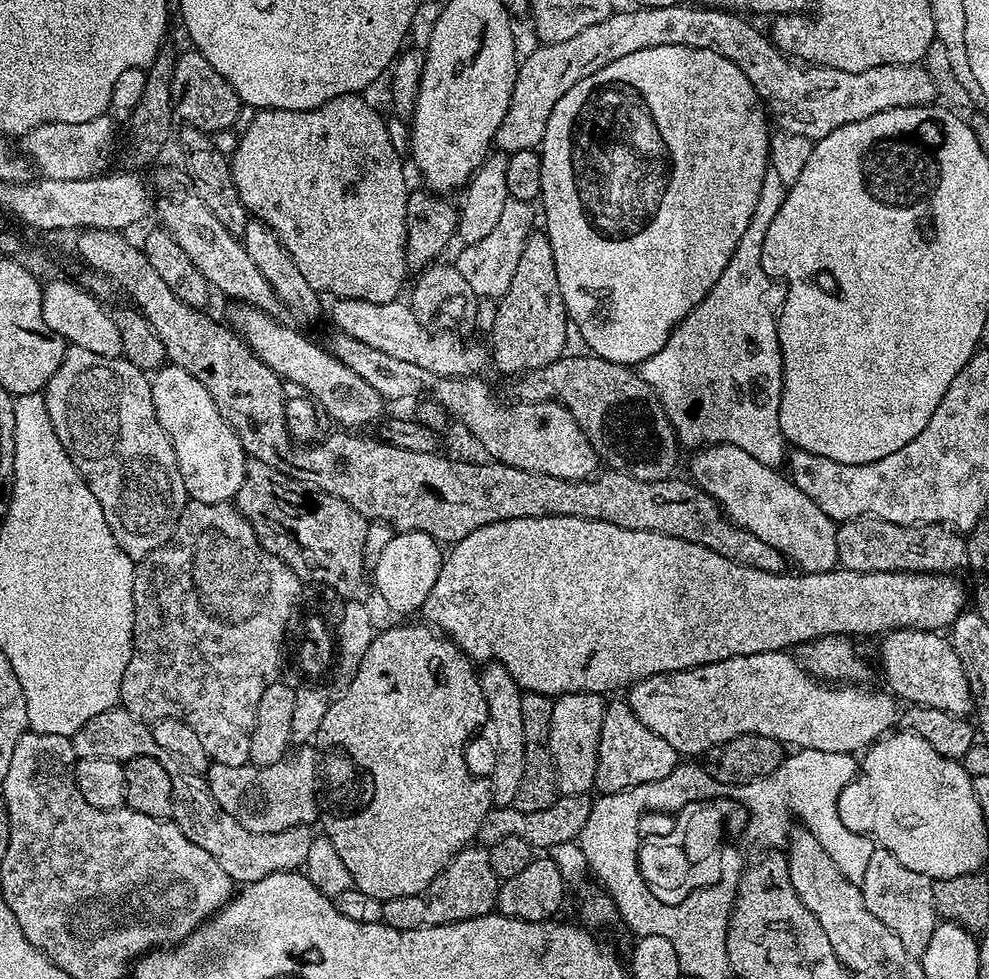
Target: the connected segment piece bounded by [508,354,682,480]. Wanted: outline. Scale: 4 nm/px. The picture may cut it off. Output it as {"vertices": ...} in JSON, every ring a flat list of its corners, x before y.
{"vertices":[[565,354,552,364,545,364,543,368,527,369,508,384,508,392,513,401,521,404,536,404,539,400,558,401,568,413,578,422,582,434,594,446,597,457,604,460,613,472,625,472,634,478,643,480,667,480,676,468,676,455,682,452,681,445,676,439,676,431,658,398,658,394,640,376,635,367,618,362,610,362,601,356,583,354,571,356]]}

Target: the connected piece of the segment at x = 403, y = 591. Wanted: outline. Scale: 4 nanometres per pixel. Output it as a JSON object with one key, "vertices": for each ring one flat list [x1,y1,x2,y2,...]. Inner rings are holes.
{"vertices":[[421,532,395,533,372,569,375,591,397,615,403,616,406,612,419,611,441,572,443,557,444,552,439,541,432,536]]}

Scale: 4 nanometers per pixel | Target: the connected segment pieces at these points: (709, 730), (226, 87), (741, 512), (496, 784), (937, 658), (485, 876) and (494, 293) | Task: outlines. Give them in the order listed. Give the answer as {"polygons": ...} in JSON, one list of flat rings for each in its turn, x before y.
{"polygons":[[[787,651,763,652,762,654,731,656,722,662,703,664,697,668,688,668,684,672,667,672,666,674,651,676,642,682,633,684,631,688,627,689,626,699,629,706,632,707,633,714,642,722,642,726,654,730,654,734,658,734,658,738,666,738,666,742,670,742,670,746,674,746,676,752,688,758,696,758,692,757,696,755,699,757,701,754,707,753,708,749,716,744,726,742,730,738,738,738,742,734,758,734,766,738,774,738,779,744,785,746,791,746,793,744,791,747,796,750,809,748,810,750,822,750,823,752,847,752,849,754,856,754,875,744,885,734,891,733,894,728,892,723,896,720,897,701,887,691,871,692,870,689,864,687,868,686,861,686,856,682,840,682,835,684,817,680,815,676,812,676,804,668,803,663,795,655,789,654]],[[195,50,181,51,176,57,174,66,174,82,172,83,172,111,180,116,189,128,197,128,207,134,226,131,233,127,235,119,240,113,241,102,234,86,202,58,202,54]],[[714,444,705,446,695,453,692,460,691,479,696,487,706,494,715,498,717,504,724,509,725,516,739,528,744,528,750,534,762,538,774,550,778,550,780,555,792,560,797,564,800,572,831,572,838,564,838,542,836,541,837,521,832,520,798,486,792,484,791,479,783,471,777,470,758,462,746,450,738,450,738,446,729,444]],[[495,662,485,663,478,675,488,711,486,728,492,731,492,803,497,808,507,808,514,802,514,794,518,794,522,769,526,767,526,742,522,734,522,689,518,682,514,682,514,678,510,678,510,672]],[[894,628,883,633,878,641,886,688,893,697,909,700,912,706,942,710,955,716,967,717,973,711,966,670,962,670,962,662,947,635,917,628]],[[469,846,457,852,453,860,418,894,406,894,406,898,390,898,382,906,382,921,389,924,394,930,422,930,430,926,442,926,462,922,479,916,491,916,496,912,496,899,502,881,496,876,490,858,489,849,484,846]],[[509,199,502,206,502,214,494,230,482,238,482,242,461,247,454,259,454,267,462,278,466,278,466,286,470,286,472,296,486,300,496,300,510,290,510,281,514,279,514,269,518,266,518,257,522,254,522,246,526,246,526,238,534,231,532,224,533,205,527,200]]]}

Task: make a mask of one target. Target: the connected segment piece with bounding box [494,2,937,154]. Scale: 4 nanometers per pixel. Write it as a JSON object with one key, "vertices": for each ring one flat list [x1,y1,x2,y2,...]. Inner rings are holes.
{"vertices":[[684,2,657,8,633,6,629,12,613,11,610,18,602,18,602,22,594,22,594,26,586,26,586,30,574,34,574,38,566,38,566,42,536,46,525,60,523,57,519,61,514,90,510,94,510,106,496,131,495,147,505,154,527,148,539,149,546,134,546,122,550,122,550,110,558,106,558,98,562,98,562,94,566,94,570,86,578,86,582,78,590,74,598,74,602,66,610,66,610,62,618,62,618,58,626,58,626,54,635,54,638,50,650,50,650,46,690,46,698,50,714,50,722,54,722,58,730,58,730,62,734,62,734,66,738,66,738,70,742,70,742,74,750,78,750,86,754,86,771,123,779,131,802,134,802,138,813,142,826,138,826,134,834,134,838,126,846,126,850,122,862,122,862,118,870,118,870,114,878,114,882,110,891,108,930,104,937,99,934,82,920,64,883,64,861,72,820,68,817,64,806,64,802,60,785,56,765,33,763,36,754,25,747,24,743,18,745,19,743,15,719,6,695,8,694,5,684,4]]}

